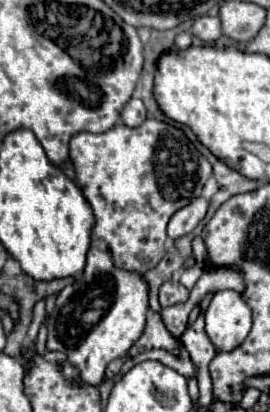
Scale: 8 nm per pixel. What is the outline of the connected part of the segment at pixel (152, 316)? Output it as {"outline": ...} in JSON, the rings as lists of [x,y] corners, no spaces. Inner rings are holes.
{"outline":[[[153,309],[147,311],[147,325],[143,335],[137,339],[137,343],[129,349],[127,357],[135,357],[143,351],[151,351],[151,349],[165,349],[175,357],[181,357],[181,349],[179,349],[179,339],[175,335],[171,335],[161,319],[159,313],[155,313]]]}

